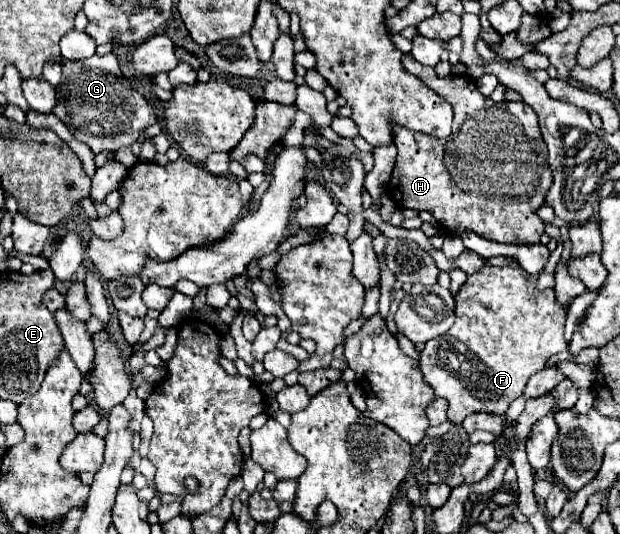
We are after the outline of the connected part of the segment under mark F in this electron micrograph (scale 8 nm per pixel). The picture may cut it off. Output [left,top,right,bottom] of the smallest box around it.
[419,266,567,424]

